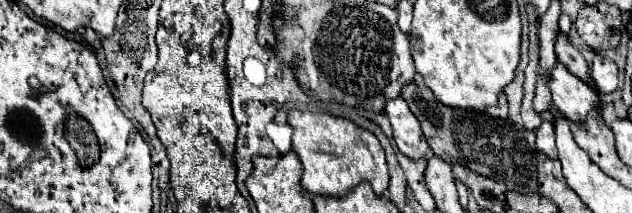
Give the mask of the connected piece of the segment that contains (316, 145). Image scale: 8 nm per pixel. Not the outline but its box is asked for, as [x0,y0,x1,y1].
[288,109,390,197]

